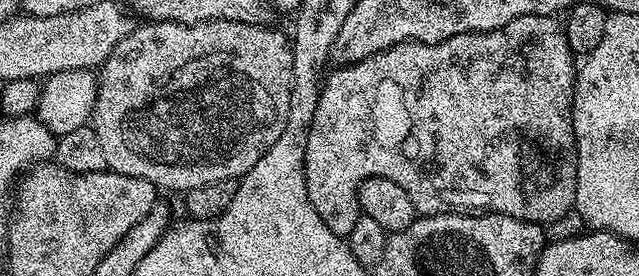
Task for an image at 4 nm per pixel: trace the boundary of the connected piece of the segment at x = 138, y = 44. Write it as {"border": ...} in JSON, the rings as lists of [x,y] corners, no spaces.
{"border":[[[156,21],[154,23],[140,24],[132,33],[125,35],[125,39],[121,39],[121,43],[117,43],[117,47],[109,55],[109,59],[103,62],[97,73],[99,86],[97,87],[97,99],[95,106],[91,111],[91,120],[89,122],[91,128],[97,131],[97,139],[101,139],[101,148],[105,151],[105,163],[107,169],[112,173],[120,173],[121,175],[133,175],[145,179],[149,183],[153,183],[160,190],[172,189],[179,195],[186,194],[187,190],[193,187],[201,187],[208,185],[214,181],[235,181],[242,179],[246,173],[251,170],[253,163],[257,163],[257,159],[261,159],[261,155],[265,155],[265,151],[269,151],[269,147],[273,147],[273,143],[277,143],[277,138],[281,136],[281,131],[285,131],[285,119],[289,119],[289,107],[291,106],[291,76],[293,75],[293,51],[291,50],[292,38],[287,37],[281,30],[276,27],[268,27],[265,25],[250,25],[249,23],[237,23],[236,21],[199,21],[196,25],[178,25],[175,21]]]}

